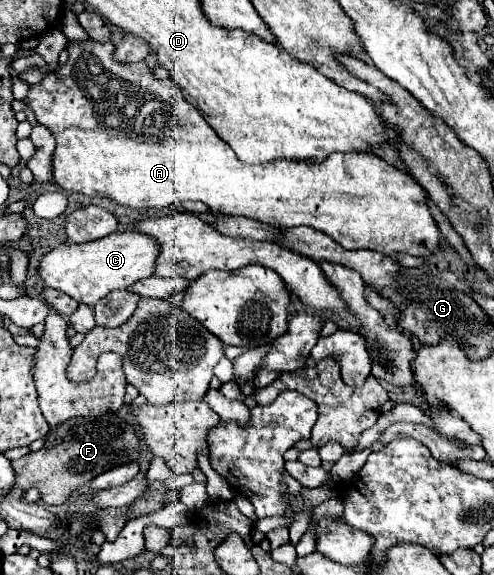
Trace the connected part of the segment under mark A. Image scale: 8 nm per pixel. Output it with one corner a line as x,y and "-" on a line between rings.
92,38
82,40
82,42
68,42
68,62
54,70
48,72
38,84
32,84
24,102
32,108
32,112
36,114
36,120
40,124
46,124
52,134
56,136
56,150
52,156
52,168
54,168
54,180
65,191
86,194
86,196
106,196
122,206
130,206
136,210
142,208
166,208
168,204
174,202
186,202
186,200
200,200
204,202
210,212
214,214
230,214
230,216
246,216
246,218
254,218
258,222
270,224
270,226
284,226
284,228
292,228
292,226
312,226
314,230
322,230
324,234
328,234
330,238
334,238
334,242
338,242
342,248
346,250
376,250
380,254
390,254
390,258
394,262
398,262
400,254
410,254
410,256
422,256
428,258
432,254
436,254
440,250
440,230
430,214
428,208
428,196
426,190
404,170
388,164
386,160
374,156
374,154
358,154
358,152
334,152
330,154
326,160
322,162
270,162
270,164
254,164
248,166
244,162
238,162
238,156
234,154
234,150
230,150
230,146
226,146
226,142
222,142
222,138
218,138
218,134
212,130
212,126
202,118
202,114
198,114
198,110
188,104
188,100
184,98
182,90
178,90
178,84
168,78
168,80
156,80
152,76
152,70
144,64
144,62
136,62
136,64
118,64
112,60
112,52
115,50
113,42
94,42

